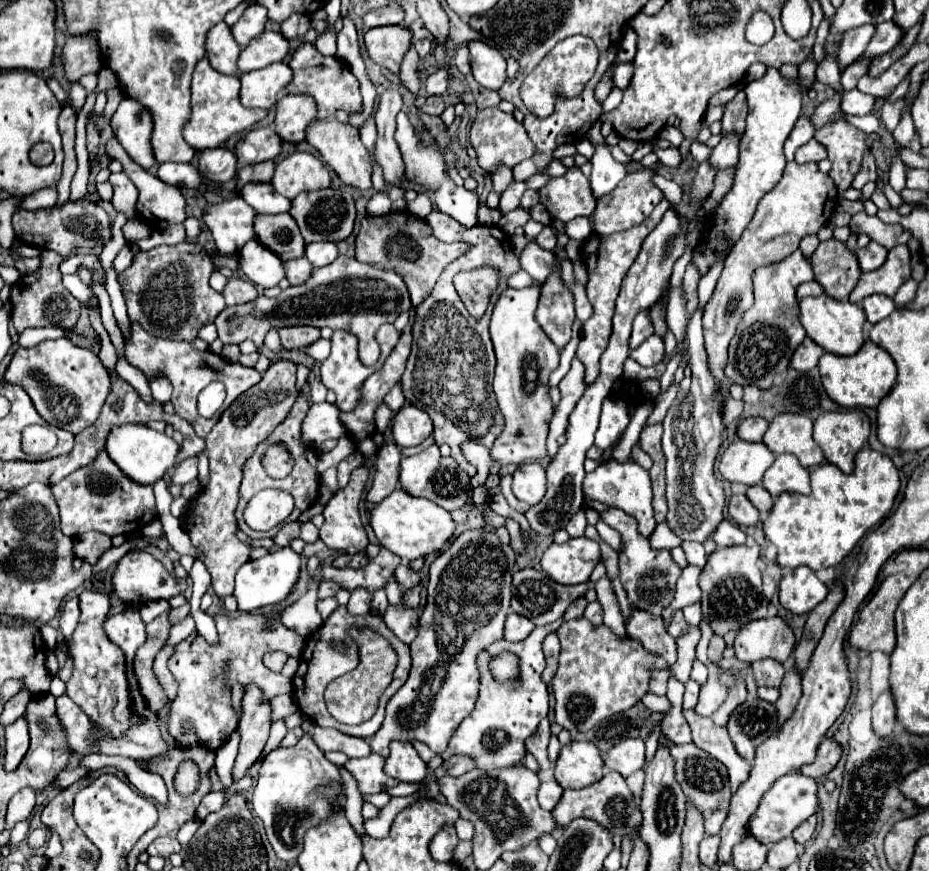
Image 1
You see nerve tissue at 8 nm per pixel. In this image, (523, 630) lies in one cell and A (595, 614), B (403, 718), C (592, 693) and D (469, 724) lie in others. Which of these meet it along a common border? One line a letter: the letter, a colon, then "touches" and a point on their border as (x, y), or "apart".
A: apart
B: touches (504, 624)
C: apart
D: touches (519, 640)

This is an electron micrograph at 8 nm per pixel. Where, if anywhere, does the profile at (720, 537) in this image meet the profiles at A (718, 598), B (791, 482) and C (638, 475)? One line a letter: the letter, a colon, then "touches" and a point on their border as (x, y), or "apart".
A: touches (731, 545)
B: apart
C: apart

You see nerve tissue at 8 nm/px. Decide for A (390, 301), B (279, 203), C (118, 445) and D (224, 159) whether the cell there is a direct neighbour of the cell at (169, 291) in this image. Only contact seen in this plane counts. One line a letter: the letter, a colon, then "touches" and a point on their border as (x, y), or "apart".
A: touches (218, 314)
B: apart
C: apart
D: apart

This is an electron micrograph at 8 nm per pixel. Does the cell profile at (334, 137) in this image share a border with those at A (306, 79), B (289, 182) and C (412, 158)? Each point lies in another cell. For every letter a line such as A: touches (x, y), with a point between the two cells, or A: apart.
A: touches (325, 119)
B: touches (326, 165)
C: apart

